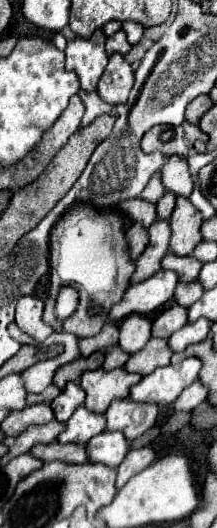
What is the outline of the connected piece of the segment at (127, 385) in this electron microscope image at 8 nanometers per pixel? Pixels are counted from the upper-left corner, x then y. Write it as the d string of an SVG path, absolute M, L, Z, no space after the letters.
M124 368L118 370L90 370L80 376L80 388L86 392L84 406L90 412L102 414L112 400L128 398L128 392L134 384L140 382L142 376L130 374Z

